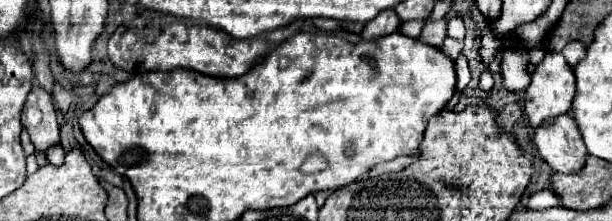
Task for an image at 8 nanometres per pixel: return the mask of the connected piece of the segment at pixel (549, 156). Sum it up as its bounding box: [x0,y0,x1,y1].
[533,113,585,173]

